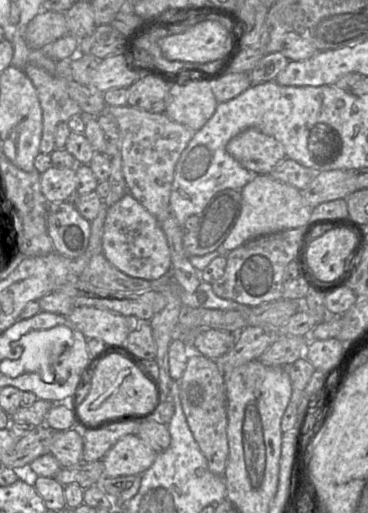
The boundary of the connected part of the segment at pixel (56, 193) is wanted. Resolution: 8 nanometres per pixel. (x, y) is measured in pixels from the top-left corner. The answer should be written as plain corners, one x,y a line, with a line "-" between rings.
50,167
41,174
40,187
49,203
64,202
77,190
76,168

